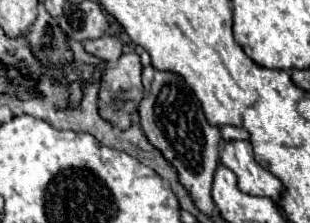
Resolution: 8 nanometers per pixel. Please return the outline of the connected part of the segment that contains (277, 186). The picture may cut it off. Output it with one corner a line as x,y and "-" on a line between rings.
223,141
219,161
237,175
241,191
251,195
265,195
273,201
279,201
283,185
273,173
263,169
253,159
253,147
249,141

